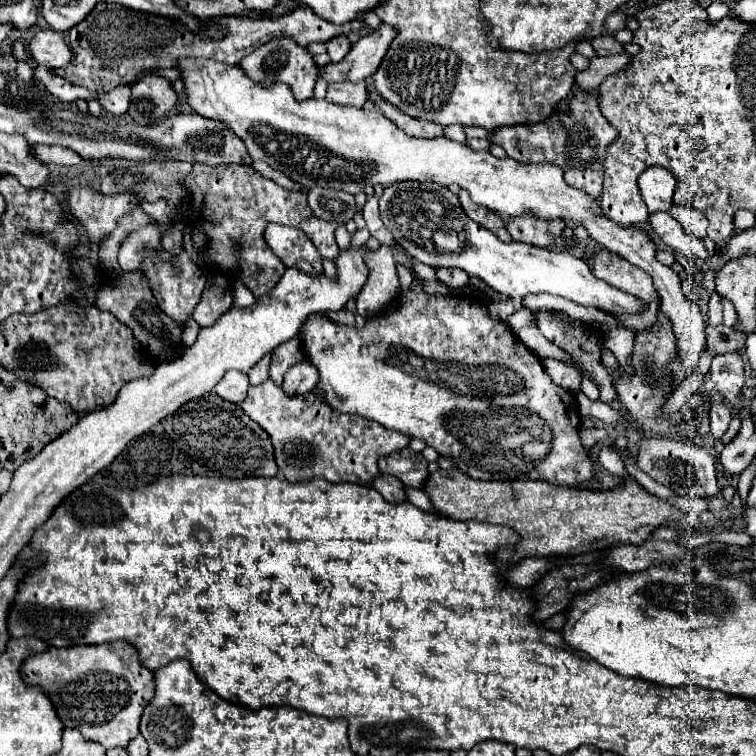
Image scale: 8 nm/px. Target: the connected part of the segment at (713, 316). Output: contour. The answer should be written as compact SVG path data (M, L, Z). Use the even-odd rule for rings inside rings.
M713 291L711 297L709 297L709 311L707 311L707 317L709 317L709 323L711 325L721 325L723 323L723 305L721 305L723 297Z

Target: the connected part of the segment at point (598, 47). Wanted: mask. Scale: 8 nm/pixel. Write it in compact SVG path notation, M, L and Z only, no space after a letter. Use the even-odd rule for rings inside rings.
M611 35L595 37L595 39L591 39L591 45L593 45L595 53L597 53L597 55L601 55L601 57L617 55L617 53L625 53L623 45L621 45L621 43L617 43L617 41L615 41L615 37L611 37ZM617 45L619 45L619 47L617 47Z

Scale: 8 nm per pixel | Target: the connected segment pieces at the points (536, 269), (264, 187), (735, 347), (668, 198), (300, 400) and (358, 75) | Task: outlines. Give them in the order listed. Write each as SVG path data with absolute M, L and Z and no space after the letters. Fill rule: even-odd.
M401 181L389 185L379 199L379 211L395 241L399 241L421 263L437 269L465 269L471 277L483 279L495 291L517 299L517 303L521 303L521 299L529 293L551 293L579 305L597 307L615 317L641 315L647 311L647 305L641 299L597 279L587 263L571 253L557 253L553 249L531 247L527 243L499 241L491 231L471 221L465 215L457 195L443 185L419 181Z
M195 163L193 171L187 175L185 181L187 189L193 195L191 223L197 229L205 231L205 235L209 237L209 245L203 251L205 261L225 273L235 273L235 267L239 265L243 283L257 297L269 293L275 287L275 283L279 283L285 271L285 265L271 253L271 249L263 241L263 231L267 223L273 221L303 229L325 259L335 259L339 255L339 247L333 237L337 225L333 221L317 219L307 207L307 197L303 191L283 189L273 179L259 175L251 165L233 163L213 167L205 163ZM233 243L241 243L241 259L235 259L231 251Z
M707 323L705 335L707 335L707 349L711 349L715 355L725 351L739 351L745 347L745 335L739 333L737 329L733 331L731 327L711 327Z
M649 167L639 175L639 191L649 213L669 211L673 207L673 193L677 179L665 167Z
M267 379L261 385L249 387L249 395L243 401L243 411L259 423L275 445L275 459L281 477L291 481L305 481L323 477L331 483L371 483L371 477L379 475L377 459L393 453L395 449L407 447L407 435L389 431L375 421L367 421L359 415L347 415L333 411L317 393L317 389L287 397L279 385Z
M381 25L377 31L361 37L339 63L327 63L319 67L319 77L327 83L365 81L379 67L379 61L387 51L387 43L391 43L393 37L395 29L391 29L391 25Z

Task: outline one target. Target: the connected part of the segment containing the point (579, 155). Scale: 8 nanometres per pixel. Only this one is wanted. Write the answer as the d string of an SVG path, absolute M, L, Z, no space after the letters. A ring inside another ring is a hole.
M577 93L571 101L569 113L555 113L549 119L533 125L501 127L495 131L491 141L501 145L515 161L545 161L561 167L569 185L583 189L591 197L599 197L603 189L605 153L617 137L617 129L611 127L599 113L595 93Z

